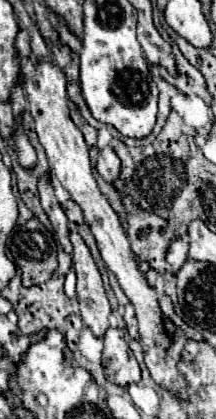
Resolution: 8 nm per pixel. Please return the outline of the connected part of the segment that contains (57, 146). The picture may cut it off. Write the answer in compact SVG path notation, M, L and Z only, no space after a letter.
M37 61L35 63L35 75L33 77L25 77L23 83L23 91L25 97L29 101L29 113L35 119L35 131L39 137L39 143L43 145L49 165L51 165L51 173L53 179L65 189L69 191L71 199L83 209L85 221L91 227L95 239L97 239L97 247L101 251L103 261L107 263L107 267L115 273L121 289L125 291L125 295L129 297L131 305L135 307L137 319L139 319L139 335L141 341L149 347L145 353L145 363L147 369L151 373L151 377L165 389L173 391L175 395L187 399L187 385L183 381L183 377L177 371L177 361L181 357L183 345L187 341L187 337L183 335L183 331L179 327L175 327L159 309L159 293L155 291L155 287L149 287L143 279L143 273L137 271L137 263L135 263L135 255L129 247L129 239L123 233L123 227L119 223L117 213L113 211L113 207L109 205L109 201L103 197L103 193L99 191L93 171L91 171L91 161L89 161L89 151L87 151L87 143L81 135L81 131L75 127L75 123L69 117L69 107L67 107L67 91L65 91L65 73L61 71L61 67L57 67L57 63L51 61Z

